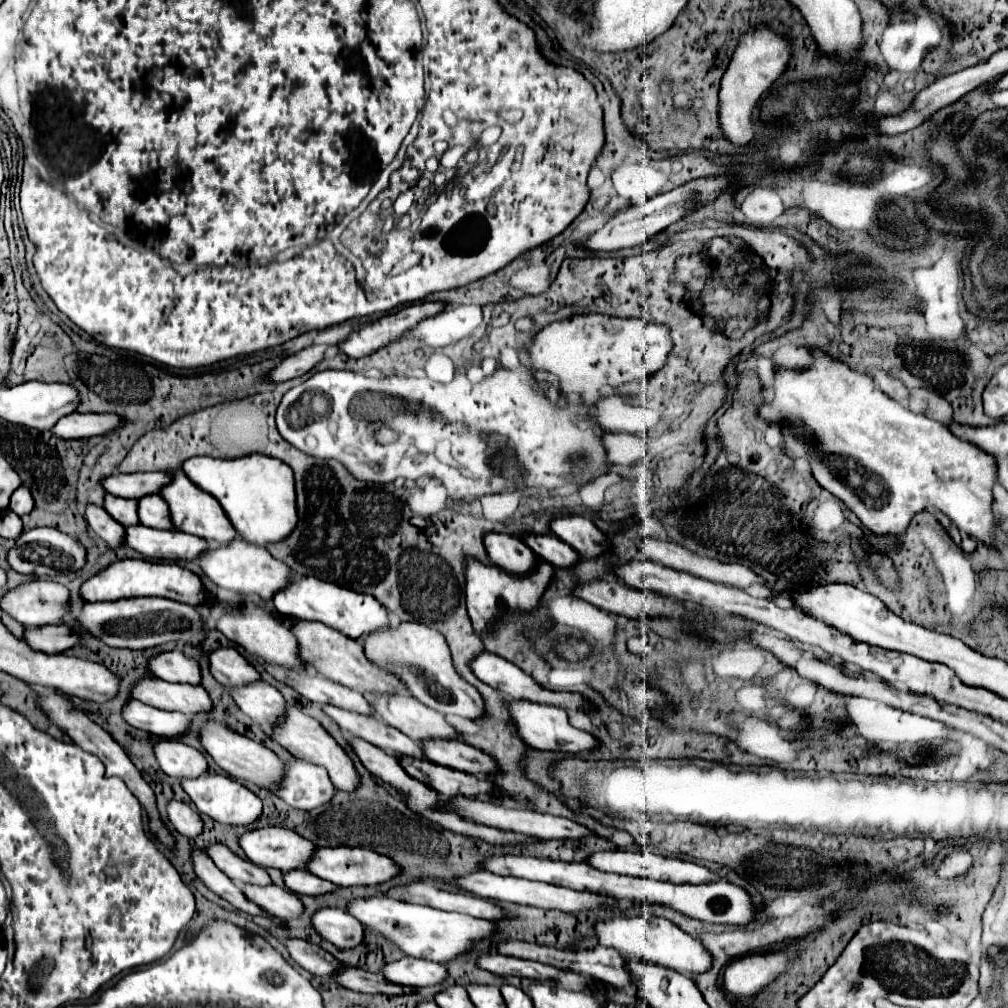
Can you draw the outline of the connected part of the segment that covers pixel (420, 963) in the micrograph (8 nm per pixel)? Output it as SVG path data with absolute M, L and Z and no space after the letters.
M401 958L397 962L389 962L383 968L383 976L393 984L405 986L435 986L447 978L447 968L437 962L429 962L423 958Z

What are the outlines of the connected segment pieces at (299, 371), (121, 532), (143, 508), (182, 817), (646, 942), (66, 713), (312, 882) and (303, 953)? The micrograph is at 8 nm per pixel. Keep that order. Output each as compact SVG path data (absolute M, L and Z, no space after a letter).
M309 346L309 348L301 350L301 352L285 358L277 368L271 370L269 380L285 382L285 380L307 374L311 368L315 368L323 360L325 350L327 350L327 346Z
M95 504L85 508L85 518L89 522L89 528L95 534L99 534L111 548L125 548L125 544L121 544L121 536L125 536L125 528L117 524L117 520L113 520L103 510L105 508L95 506Z
M143 496L139 500L139 520L145 526L161 528L161 530L175 530L173 522L169 520L169 504L161 500L161 496Z
M171 800L167 806L167 812L169 812L169 822L173 824L173 828L179 834L185 834L187 838L195 838L201 834L203 820L201 820L199 812L191 810L187 804L183 804L179 800Z
M651 916L645 918L609 918L597 924L597 938L601 946L611 946L623 952L623 956L631 962L653 962L663 968L677 970L681 974L699 976L703 972L709 972L713 956L705 950L705 946L697 940L685 934L681 928L677 928L671 920Z
M33 684L31 688L39 694L39 698L41 698L41 700L39 700L39 702L41 702L41 708L49 714L49 718L51 718L57 726L61 726L61 728L73 738L73 742L75 742L77 746L81 746L85 752L89 752L89 754L101 758L101 762L103 762L105 768L107 768L107 776L119 776L119 778L127 784L127 788L129 788L129 790L133 792L133 796L141 802L143 810L145 810L147 816L149 816L149 830L151 830L151 834L153 834L159 842L163 842L169 850L173 850L173 848L175 848L175 838L173 838L173 834L167 830L165 822L161 820L161 816L159 816L159 812L157 812L153 790L151 790L149 784L143 780L143 776L139 774L139 770L133 766L133 762L129 760L129 756L125 754L125 750L123 750L119 744L115 744L115 740L113 740L101 726L93 724L83 712L75 710L75 708L71 706L71 702L69 702L67 698L59 696L53 688L43 688L43 686L37 686L37 684Z
M295 870L295 872L287 872L283 874L283 880L287 884L287 888L295 894L309 894L309 896L321 896L327 892L335 892L337 886L333 882L321 880L319 876L311 874L311 872L303 872L303 870Z
M289 938L287 950L301 968L321 978L333 978L333 972L337 972L337 968L345 968L345 964L341 964L329 952L301 938Z

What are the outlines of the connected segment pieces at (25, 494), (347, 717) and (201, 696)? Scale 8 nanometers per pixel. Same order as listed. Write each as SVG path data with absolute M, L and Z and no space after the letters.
M21 486L21 488L17 488L17 490L13 492L11 504L9 504L11 512L15 512L17 516L27 516L27 514L31 514L33 506L35 506L35 502L33 502L33 496L31 496L29 488Z
M325 706L325 712L341 726L341 730L351 732L351 736L363 738L381 750L395 754L395 756L413 756L419 760L425 760L425 754L421 752L421 744L399 732L397 728L385 724L383 720L377 720L375 716L363 716L349 710Z
M161 678L137 682L131 696L161 710L175 710L183 714L207 714L213 710L213 702L203 686L171 684Z

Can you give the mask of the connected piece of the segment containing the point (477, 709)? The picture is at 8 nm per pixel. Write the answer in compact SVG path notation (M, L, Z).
M413 622L393 624L391 628L373 632L365 638L365 654L371 662L399 676L407 684L411 696L425 706L445 716L463 716L469 720L479 720L485 714L483 696L469 682L461 680L453 666L447 642L437 630Z

